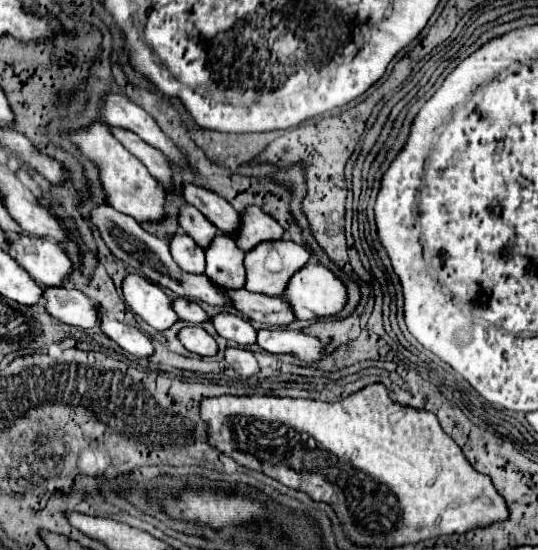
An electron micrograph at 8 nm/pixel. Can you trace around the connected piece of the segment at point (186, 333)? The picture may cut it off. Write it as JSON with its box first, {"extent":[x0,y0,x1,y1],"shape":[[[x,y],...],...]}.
{"extent":[177,325,217,357],"shape":[[[187,325],[187,327],[183,327],[177,333],[177,339],[181,341],[181,345],[187,351],[197,353],[201,357],[209,357],[209,355],[215,355],[217,353],[215,339],[209,333],[205,333],[199,325]]]}

